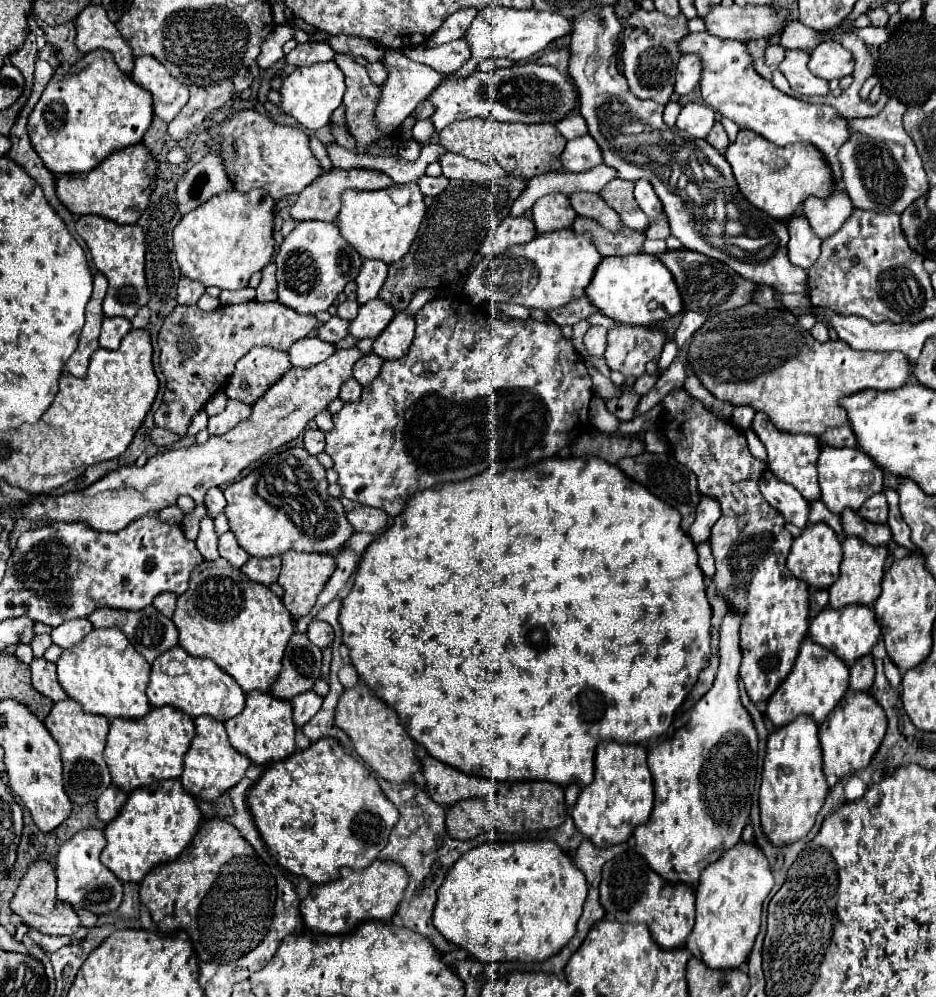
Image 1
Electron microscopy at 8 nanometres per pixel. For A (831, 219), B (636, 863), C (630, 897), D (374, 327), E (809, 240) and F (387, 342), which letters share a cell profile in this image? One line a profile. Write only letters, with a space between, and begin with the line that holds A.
A
B C
D
E
F

